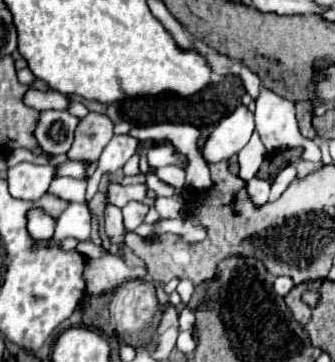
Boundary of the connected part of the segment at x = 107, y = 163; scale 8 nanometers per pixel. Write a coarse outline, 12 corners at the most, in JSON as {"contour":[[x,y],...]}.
{"contour":[[113,135],[103,149],[87,197],[93,199],[101,175],[121,169],[137,149],[133,135]]}

